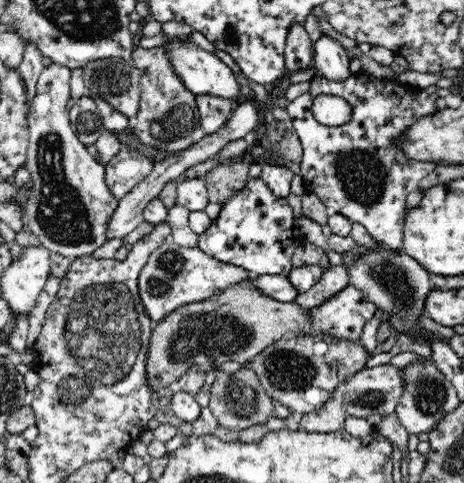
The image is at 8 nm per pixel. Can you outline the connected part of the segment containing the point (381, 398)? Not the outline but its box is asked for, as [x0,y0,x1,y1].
[298,362,404,432]

